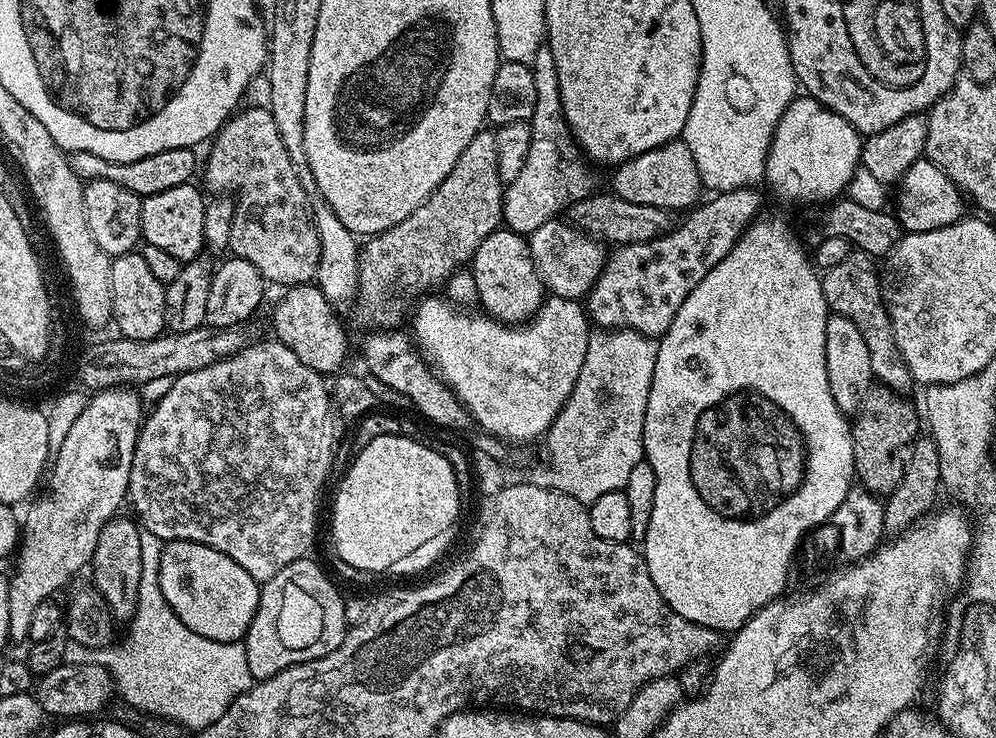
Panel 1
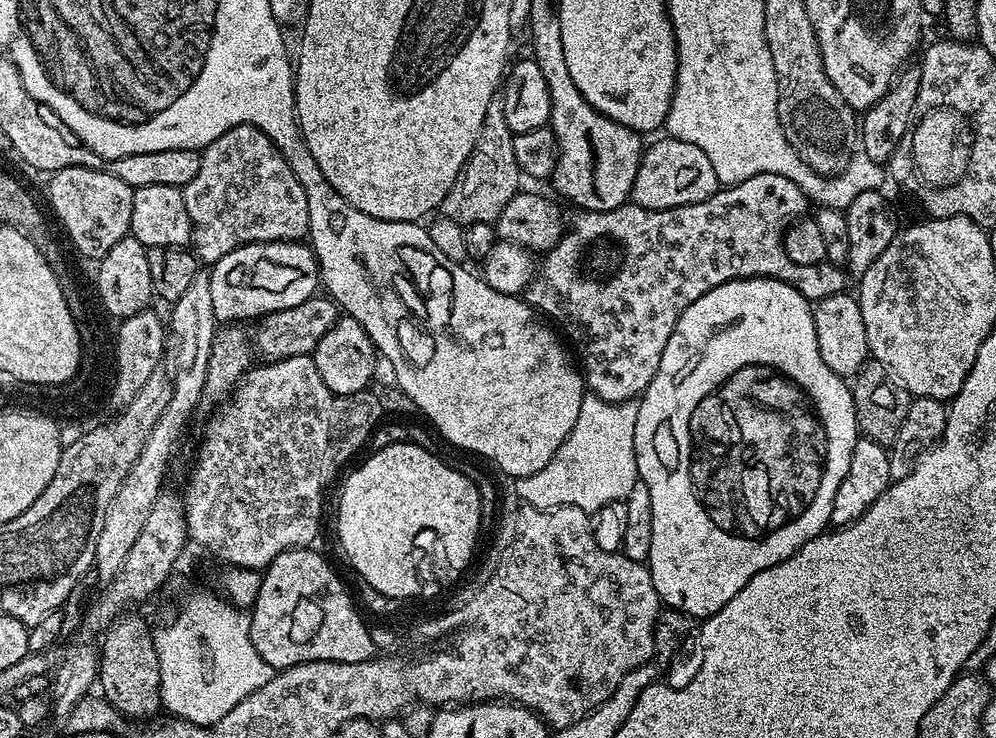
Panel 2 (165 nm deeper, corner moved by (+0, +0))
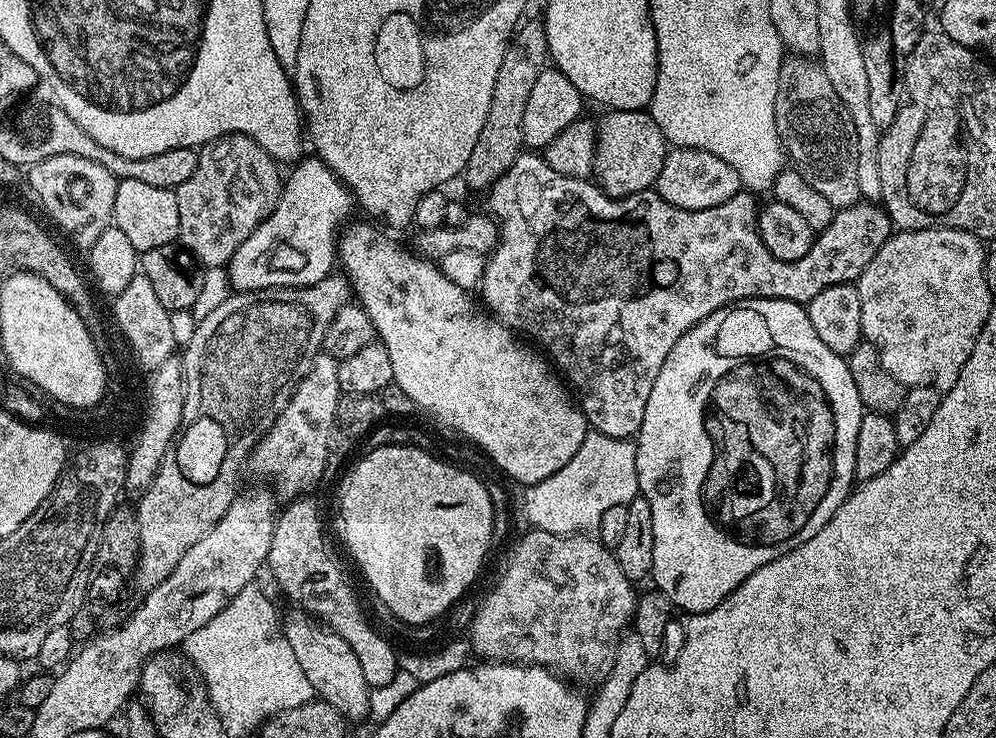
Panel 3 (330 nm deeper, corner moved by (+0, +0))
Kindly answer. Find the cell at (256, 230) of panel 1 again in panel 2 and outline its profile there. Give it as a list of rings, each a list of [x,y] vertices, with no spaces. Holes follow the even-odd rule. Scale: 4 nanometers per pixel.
[[[249,124],[234,126],[230,130],[226,130],[226,134],[222,134],[214,142],[210,142],[208,147],[200,152],[200,169],[198,170],[198,174],[194,174],[194,178],[190,178],[190,182],[182,191],[184,201],[186,202],[186,214],[190,214],[190,222],[192,223],[190,248],[203,263],[205,260],[205,265],[211,266],[217,264],[223,256],[230,254],[236,248],[241,248],[243,244],[269,244],[275,240],[300,242],[307,237],[308,211],[306,210],[306,190],[300,185],[298,178],[294,178],[294,170],[290,170],[286,158],[276,149],[272,139],[266,134],[262,134],[262,130],[258,130]]]

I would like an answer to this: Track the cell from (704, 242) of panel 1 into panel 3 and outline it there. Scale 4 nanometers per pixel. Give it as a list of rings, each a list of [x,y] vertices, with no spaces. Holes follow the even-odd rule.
[[[532,150],[521,151],[514,166],[510,166],[510,170],[502,174],[502,178],[498,178],[498,182],[487,189],[486,196],[489,208],[487,211],[498,225],[498,239],[496,247],[487,257],[484,273],[478,285],[478,292],[484,295],[483,307],[494,314],[500,323],[511,328],[513,333],[521,334],[520,332],[528,331],[537,340],[535,343],[546,353],[547,359],[562,373],[563,379],[573,389],[576,387],[580,391],[578,403],[580,409],[584,411],[584,418],[588,421],[591,431],[601,432],[619,440],[632,440],[640,431],[642,414],[646,414],[646,398],[650,398],[650,390],[654,390],[654,378],[658,378],[658,370],[662,370],[666,354],[674,350],[674,342],[678,342],[678,338],[682,338],[682,334],[689,332],[695,324],[702,322],[718,309],[735,304],[738,300],[789,300],[807,306],[814,298],[814,294],[819,293],[816,287],[825,288],[857,281],[862,270],[869,265],[874,255],[878,254],[878,250],[894,232],[894,225],[888,212],[877,203],[862,200],[850,207],[839,209],[833,215],[830,225],[813,237],[810,250],[802,258],[786,262],[774,258],[774,254],[766,250],[762,238],[756,232],[758,204],[752,201],[755,200],[753,193],[747,190],[734,194],[734,198],[726,198],[722,206],[710,206],[706,210],[682,210],[670,206],[670,202],[663,200],[654,190],[635,192],[629,196],[608,196],[599,183],[591,179],[566,178],[558,174],[558,170],[550,170],[543,155]]]

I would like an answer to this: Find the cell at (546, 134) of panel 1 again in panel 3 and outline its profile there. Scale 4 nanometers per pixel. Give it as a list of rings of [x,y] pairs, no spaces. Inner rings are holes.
[[[651,111],[607,113],[604,121],[599,121],[596,137],[596,157],[594,158],[594,176],[604,193],[608,196],[629,196],[635,192],[647,192],[655,185],[658,174],[662,174],[662,162],[666,162],[670,145],[665,140],[658,122],[654,122]]]

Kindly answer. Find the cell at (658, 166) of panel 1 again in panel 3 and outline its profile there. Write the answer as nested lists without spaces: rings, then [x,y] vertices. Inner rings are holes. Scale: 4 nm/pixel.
[[[673,147],[666,162],[662,162],[662,174],[658,174],[654,191],[670,206],[682,210],[706,210],[710,206],[722,206],[726,198],[734,198],[742,190],[738,170],[722,162],[714,154],[697,148]]]

